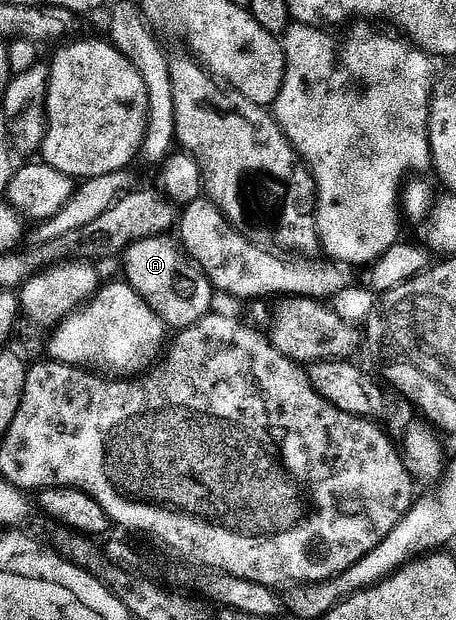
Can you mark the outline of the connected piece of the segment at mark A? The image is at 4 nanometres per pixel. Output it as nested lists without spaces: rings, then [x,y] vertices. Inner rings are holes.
[[[161,235],[132,242],[122,254],[123,276],[127,285],[163,318],[165,324],[173,324],[174,329],[179,331],[189,329],[213,312],[214,286],[207,273],[172,239]]]

